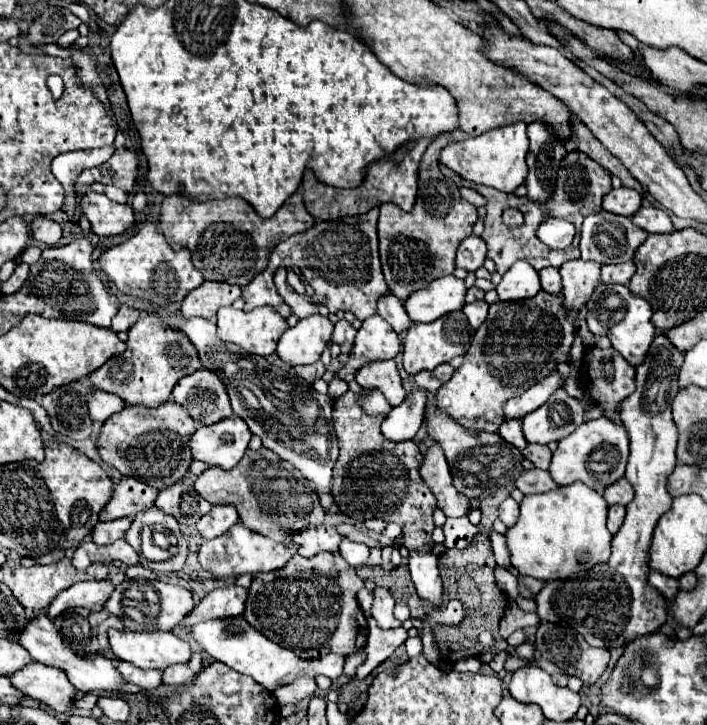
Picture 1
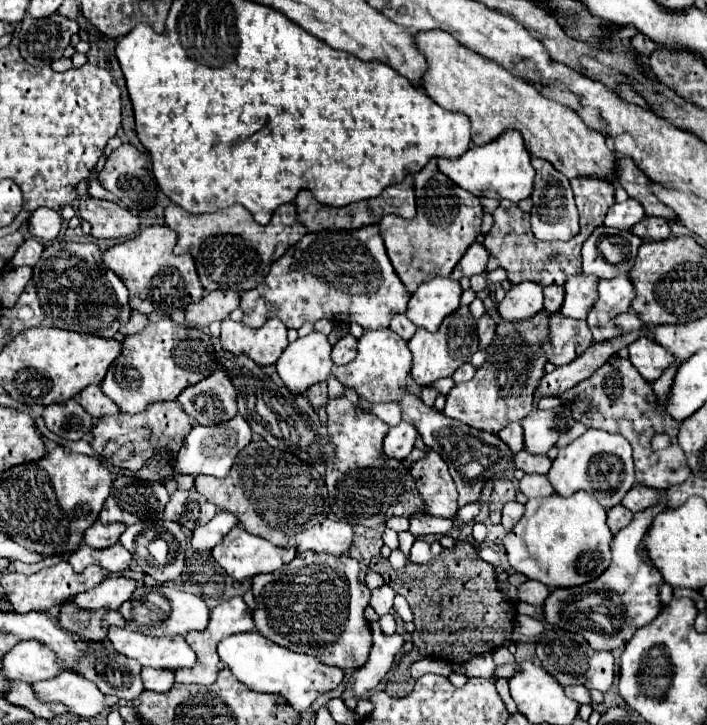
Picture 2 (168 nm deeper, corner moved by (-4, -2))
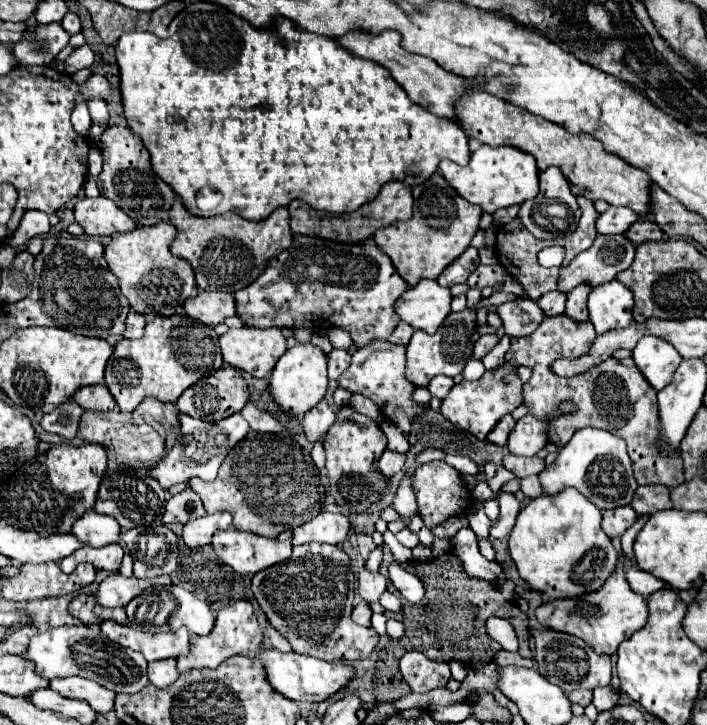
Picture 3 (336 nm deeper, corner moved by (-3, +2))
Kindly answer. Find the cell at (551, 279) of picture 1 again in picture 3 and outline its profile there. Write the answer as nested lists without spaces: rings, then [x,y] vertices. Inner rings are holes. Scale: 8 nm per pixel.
[[[552,290],[552,292],[546,292],[540,300],[538,300],[540,308],[544,310],[546,316],[558,316],[564,312],[564,306],[566,306],[566,294],[560,292],[560,290]]]

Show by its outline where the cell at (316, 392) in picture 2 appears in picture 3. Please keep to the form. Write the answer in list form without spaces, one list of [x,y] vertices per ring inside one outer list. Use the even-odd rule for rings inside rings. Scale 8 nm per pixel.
[[[320,400],[312,410],[308,410],[306,416],[302,416],[302,426],[306,432],[306,438],[310,442],[318,442],[322,434],[332,426],[334,420],[334,410],[328,406],[326,400]]]

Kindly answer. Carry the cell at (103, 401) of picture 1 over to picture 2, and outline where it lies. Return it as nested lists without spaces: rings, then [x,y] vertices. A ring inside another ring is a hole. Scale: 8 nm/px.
[[[87,386],[81,394],[79,394],[79,404],[85,408],[85,412],[89,412],[93,418],[101,418],[107,414],[119,414],[119,406],[107,398],[99,386]]]

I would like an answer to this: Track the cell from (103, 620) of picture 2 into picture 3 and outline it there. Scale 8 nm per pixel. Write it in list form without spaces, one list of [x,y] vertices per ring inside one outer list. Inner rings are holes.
[[[78,594],[70,602],[68,610],[82,624],[100,624],[102,620],[114,620],[118,624],[126,624],[124,608],[102,608],[96,604],[94,596],[88,596],[88,594]]]

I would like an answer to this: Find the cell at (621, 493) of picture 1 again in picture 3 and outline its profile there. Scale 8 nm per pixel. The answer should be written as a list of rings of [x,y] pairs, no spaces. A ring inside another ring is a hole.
[[[638,486],[636,496],[632,498],[630,506],[634,508],[638,516],[672,508],[668,500],[668,492],[670,492],[668,486]]]

